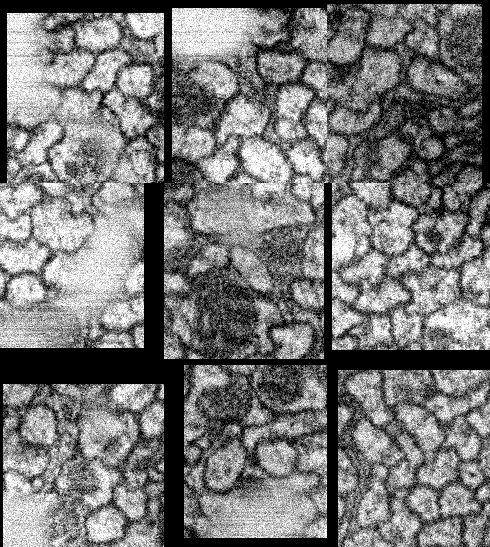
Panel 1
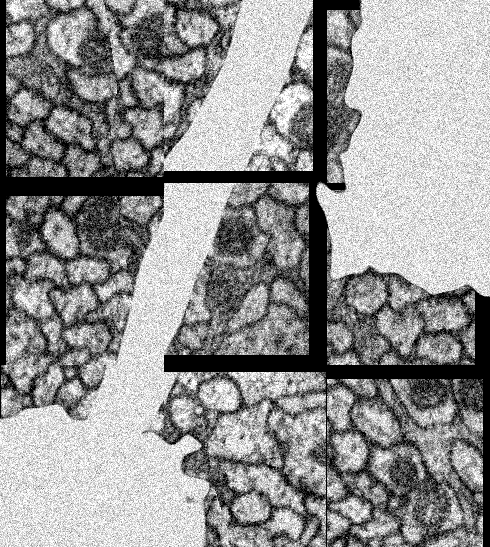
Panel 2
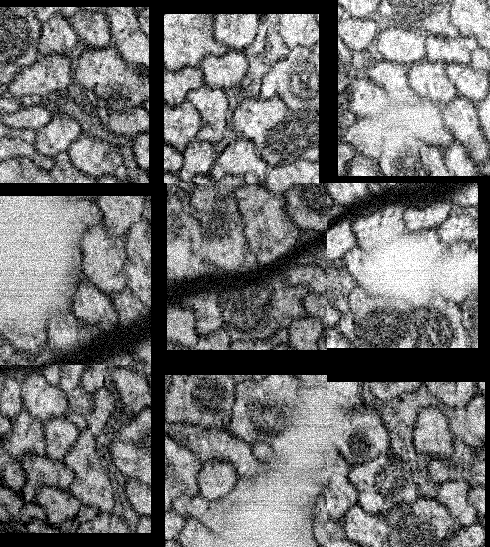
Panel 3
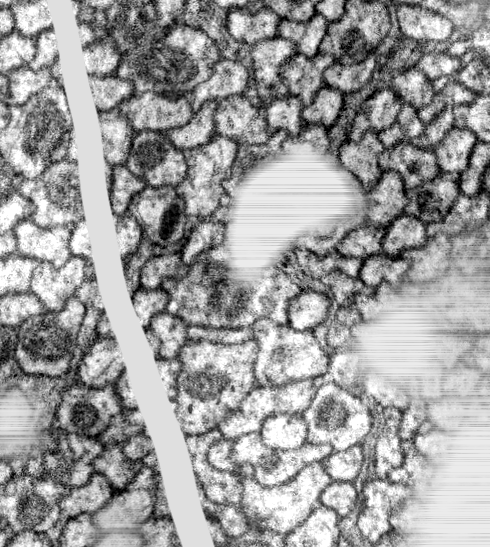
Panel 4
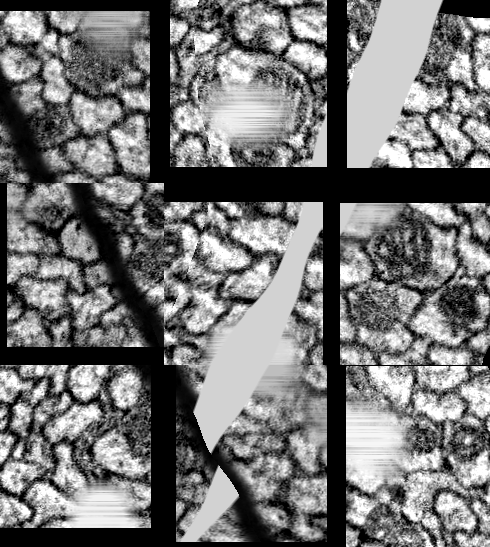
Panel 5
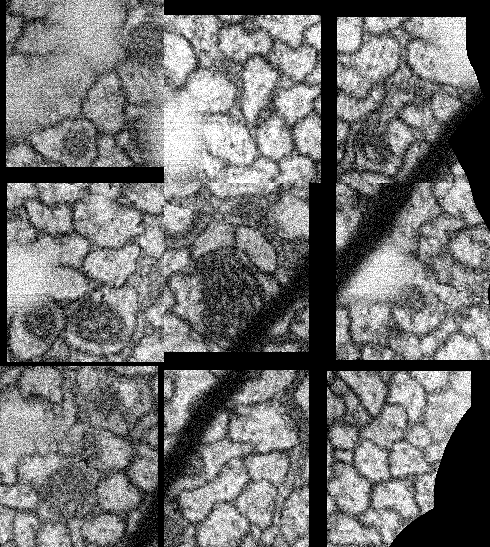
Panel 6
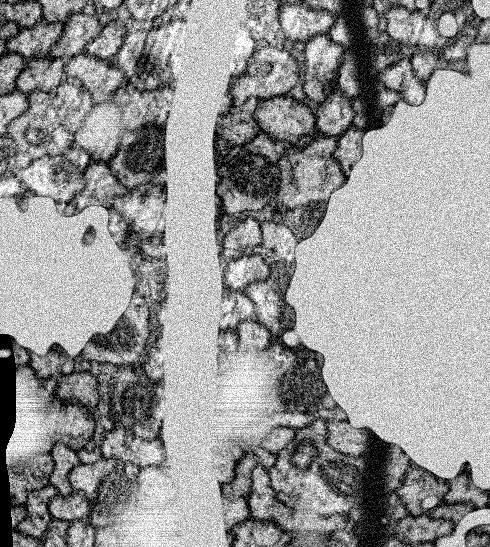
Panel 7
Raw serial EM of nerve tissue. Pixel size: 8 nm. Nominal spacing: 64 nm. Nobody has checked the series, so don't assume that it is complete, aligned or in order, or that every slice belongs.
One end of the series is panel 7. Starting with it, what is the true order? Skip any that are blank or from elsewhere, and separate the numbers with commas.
7, 6, 1, 3, 4, 2, 5

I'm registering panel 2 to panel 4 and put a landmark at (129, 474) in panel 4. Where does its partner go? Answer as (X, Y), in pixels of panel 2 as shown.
(366, 536)

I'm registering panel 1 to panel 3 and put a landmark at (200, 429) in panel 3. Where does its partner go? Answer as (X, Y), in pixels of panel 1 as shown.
(292, 414)

